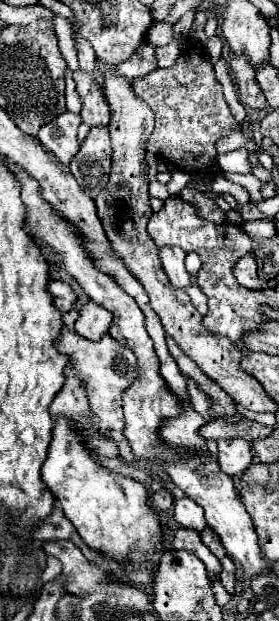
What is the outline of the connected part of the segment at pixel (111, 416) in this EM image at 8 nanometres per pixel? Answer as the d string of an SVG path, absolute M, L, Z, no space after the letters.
M63 328L59 340L57 340L59 352L65 352L71 356L71 368L75 368L81 376L81 380L87 386L87 398L91 412L99 418L99 426L105 436L115 440L119 446L125 444L123 436L123 408L121 408L121 394L123 390L133 382L133 370L135 370L135 354L127 348L123 348L117 340L113 340L109 334L105 334L99 342L85 340L83 336L77 336L73 330Z

